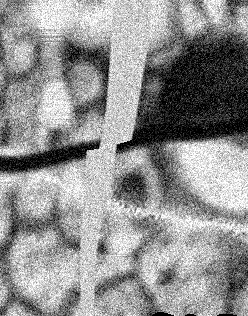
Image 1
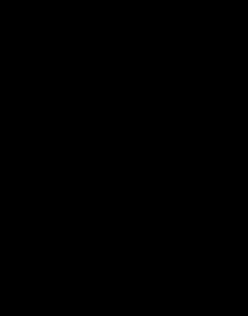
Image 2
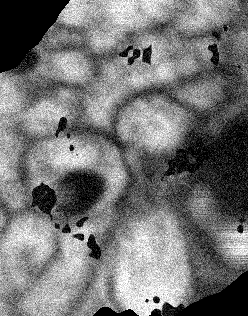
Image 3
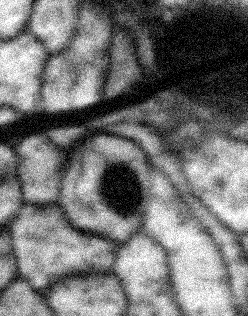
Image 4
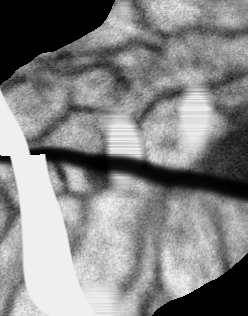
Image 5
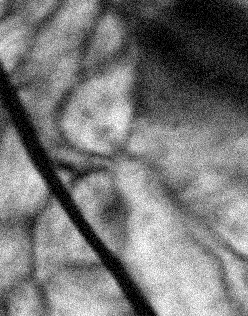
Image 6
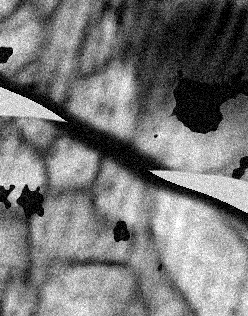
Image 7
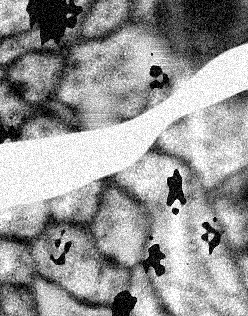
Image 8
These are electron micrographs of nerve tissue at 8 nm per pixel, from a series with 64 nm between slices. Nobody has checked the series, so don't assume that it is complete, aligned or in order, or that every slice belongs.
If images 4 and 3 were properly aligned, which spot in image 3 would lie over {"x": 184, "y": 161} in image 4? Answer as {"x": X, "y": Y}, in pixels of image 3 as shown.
{"x": 142, "y": 226}

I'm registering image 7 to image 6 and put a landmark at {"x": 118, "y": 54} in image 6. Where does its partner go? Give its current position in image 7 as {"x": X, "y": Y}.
{"x": 115, "y": 63}

